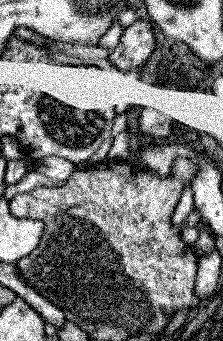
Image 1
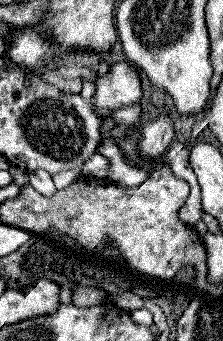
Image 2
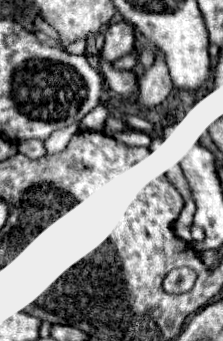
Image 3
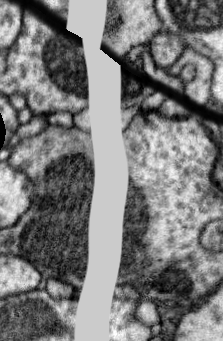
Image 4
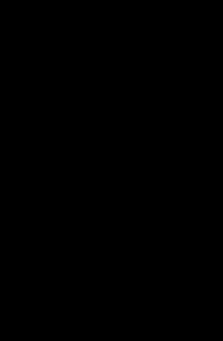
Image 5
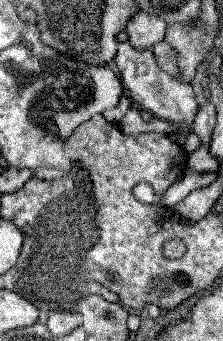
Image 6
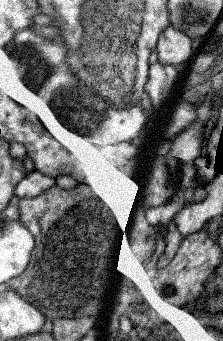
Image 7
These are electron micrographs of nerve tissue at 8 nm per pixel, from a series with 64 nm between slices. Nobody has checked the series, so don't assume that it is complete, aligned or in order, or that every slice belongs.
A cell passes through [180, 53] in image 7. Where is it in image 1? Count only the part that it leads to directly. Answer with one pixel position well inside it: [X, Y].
[137, 42]

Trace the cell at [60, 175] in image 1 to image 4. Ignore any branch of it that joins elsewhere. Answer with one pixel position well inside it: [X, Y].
[61, 118]

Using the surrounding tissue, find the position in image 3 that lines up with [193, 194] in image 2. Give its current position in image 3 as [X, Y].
[189, 210]

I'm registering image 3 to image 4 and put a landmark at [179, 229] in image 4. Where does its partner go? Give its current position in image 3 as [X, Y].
[144, 280]

